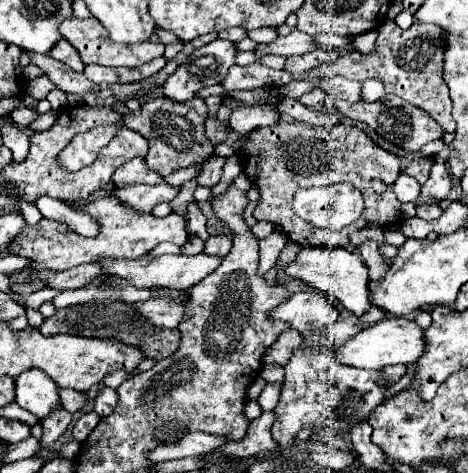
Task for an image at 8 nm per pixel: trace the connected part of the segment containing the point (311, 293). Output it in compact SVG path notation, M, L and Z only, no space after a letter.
M307 289L295 293L291 299L287 299L281 307L273 309L273 319L281 319L291 323L293 329L299 333L321 329L337 321L339 313L331 303L327 301L327 295L317 289Z

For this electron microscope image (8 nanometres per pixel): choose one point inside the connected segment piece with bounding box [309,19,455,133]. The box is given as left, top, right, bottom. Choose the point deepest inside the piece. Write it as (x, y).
(410, 63)

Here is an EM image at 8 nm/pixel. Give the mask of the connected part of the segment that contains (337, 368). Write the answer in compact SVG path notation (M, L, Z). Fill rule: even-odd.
M297 347L285 365L285 383L281 389L281 401L273 409L277 421L271 429L281 447L295 441L301 427L323 431L327 427L341 429L343 435L361 421L367 421L373 409L385 401L385 393L391 383L379 383L381 371L367 371L351 365L343 365L335 357L333 347Z

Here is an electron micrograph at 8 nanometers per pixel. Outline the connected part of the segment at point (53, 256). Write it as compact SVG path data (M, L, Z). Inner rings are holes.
M99 195L91 203L87 203L85 209L89 215L99 219L101 223L101 233L95 239L87 239L83 235L73 233L67 229L63 223L55 223L49 219L43 219L39 227L27 225L23 229L23 237L13 241L13 253L27 257L33 261L33 269L57 269L65 271L83 263L95 263L101 257L125 257L125 259L137 259L141 255L147 255L155 245L163 241L171 241L175 245L185 245L189 239L187 233L187 219L183 215L171 213L163 219L149 215L149 213L139 213L137 209L117 201L115 197L109 195Z

